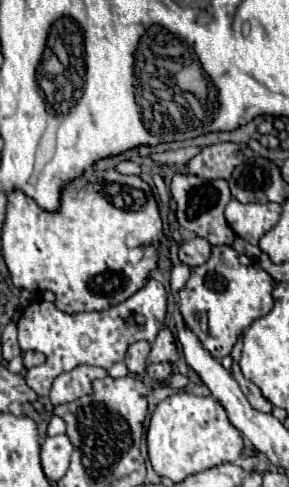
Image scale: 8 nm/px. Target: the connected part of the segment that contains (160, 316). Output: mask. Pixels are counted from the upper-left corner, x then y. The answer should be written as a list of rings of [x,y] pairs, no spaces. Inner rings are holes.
[[[149,280],[137,294],[129,300],[111,306],[105,312],[81,312],[75,316],[63,314],[55,308],[53,302],[35,300],[27,308],[23,308],[21,318],[17,322],[19,330],[19,346],[21,350],[37,350],[47,356],[47,362],[27,370],[25,382],[39,396],[47,396],[53,380],[69,372],[81,364],[101,366],[109,370],[115,362],[123,362],[127,348],[133,342],[147,340],[153,342],[157,332],[163,328],[163,320],[167,314],[167,292],[165,286],[157,280]]]

